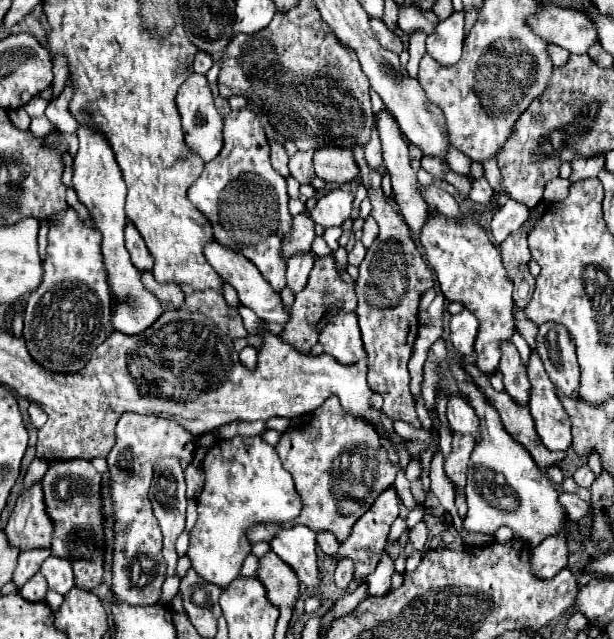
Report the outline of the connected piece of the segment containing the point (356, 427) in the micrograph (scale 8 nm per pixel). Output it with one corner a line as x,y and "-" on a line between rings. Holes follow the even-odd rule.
331,396
321,408
317,408
313,412
313,418
309,424
299,426
299,428
289,428
285,432
285,436
281,438
281,442
277,444
277,452
279,458
283,462
283,468
287,472
291,472
293,480
295,480
295,488
303,498
303,510
297,516
297,520
293,520
293,524
303,524
309,526
311,530
319,532
319,530
331,530
337,534
337,538
343,542
349,538
353,524
357,522
357,518
369,508
367,496
359,496
357,490
359,488
367,488
365,494
371,494
371,504
373,500
395,482
395,474
397,474
397,466
387,458
387,452
381,448
379,442
379,434
373,426
369,426
363,420
357,420
355,416
349,416
349,412
345,412
339,404
339,400
335,396
-
345,500
353,500
357,502
357,512
355,514
343,514
341,512
341,504

